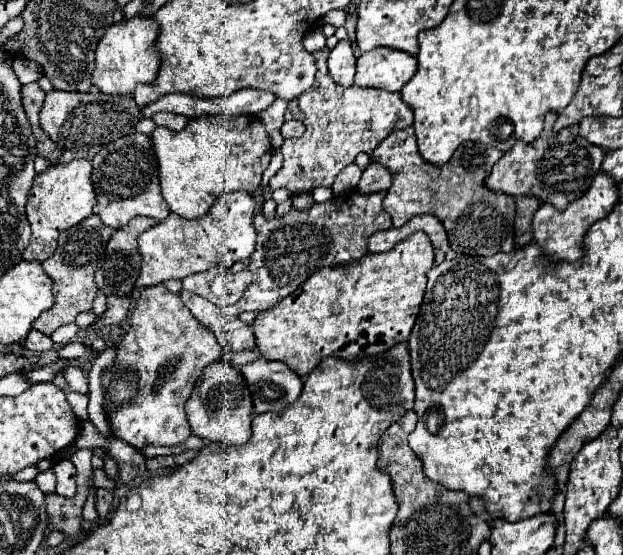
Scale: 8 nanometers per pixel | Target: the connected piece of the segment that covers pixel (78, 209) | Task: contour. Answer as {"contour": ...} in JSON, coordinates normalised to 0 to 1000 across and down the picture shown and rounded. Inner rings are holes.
{"contour":[[[119,286],[106,297],[80,297],[71,312],[55,319],[55,333],[48,341],[42,366],[42,387],[51,409],[51,434],[39,452],[42,470],[77,467],[90,452],[93,423],[103,413],[112,413],[122,402],[135,398],[141,387],[148,387],[148,377],[154,369],[154,348],[144,315],[148,315],[144,290]]]}

